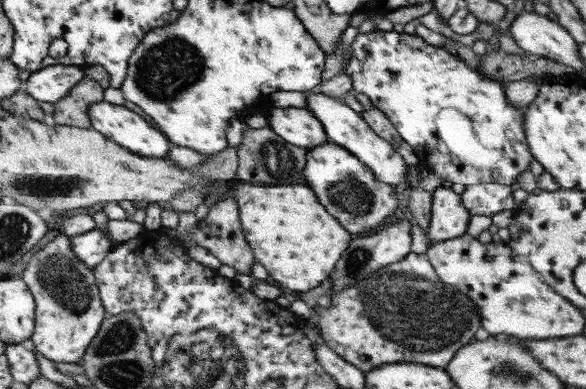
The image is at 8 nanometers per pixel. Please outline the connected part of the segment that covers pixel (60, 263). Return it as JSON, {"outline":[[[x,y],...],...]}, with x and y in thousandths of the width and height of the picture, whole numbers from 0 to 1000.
{"outline":[[[102,599],[61,645],[34,712],[51,735],[65,779],[60,856],[53,887],[94,933],[137,936],[183,817],[159,694],[135,666],[123,609]]]}

